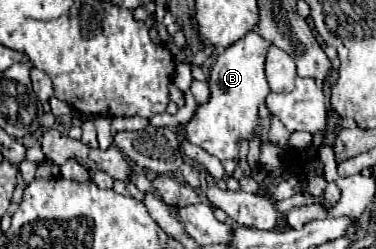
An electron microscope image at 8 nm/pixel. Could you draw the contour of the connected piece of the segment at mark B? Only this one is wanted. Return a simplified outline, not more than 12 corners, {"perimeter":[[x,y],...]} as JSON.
{"perimeter":[[250,31],[218,55],[186,141],[238,159],[270,93],[270,43]]}

